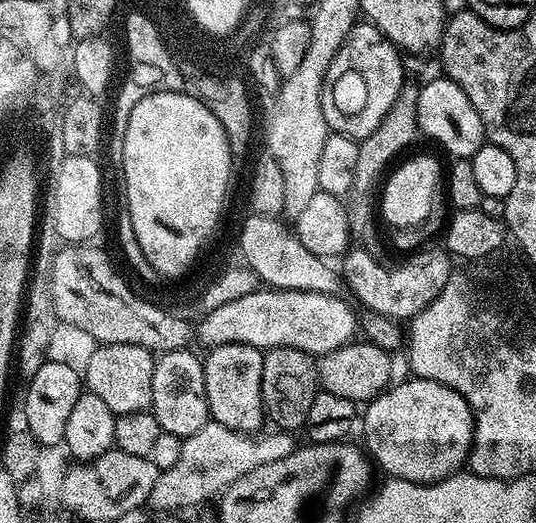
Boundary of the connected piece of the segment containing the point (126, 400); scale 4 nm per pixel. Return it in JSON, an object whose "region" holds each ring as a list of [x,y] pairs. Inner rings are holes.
{"region":[[[103,343],[89,358],[89,366],[84,374],[84,383],[89,394],[100,397],[108,405],[111,416],[145,411],[152,401],[152,373],[155,352],[135,343]]]}

